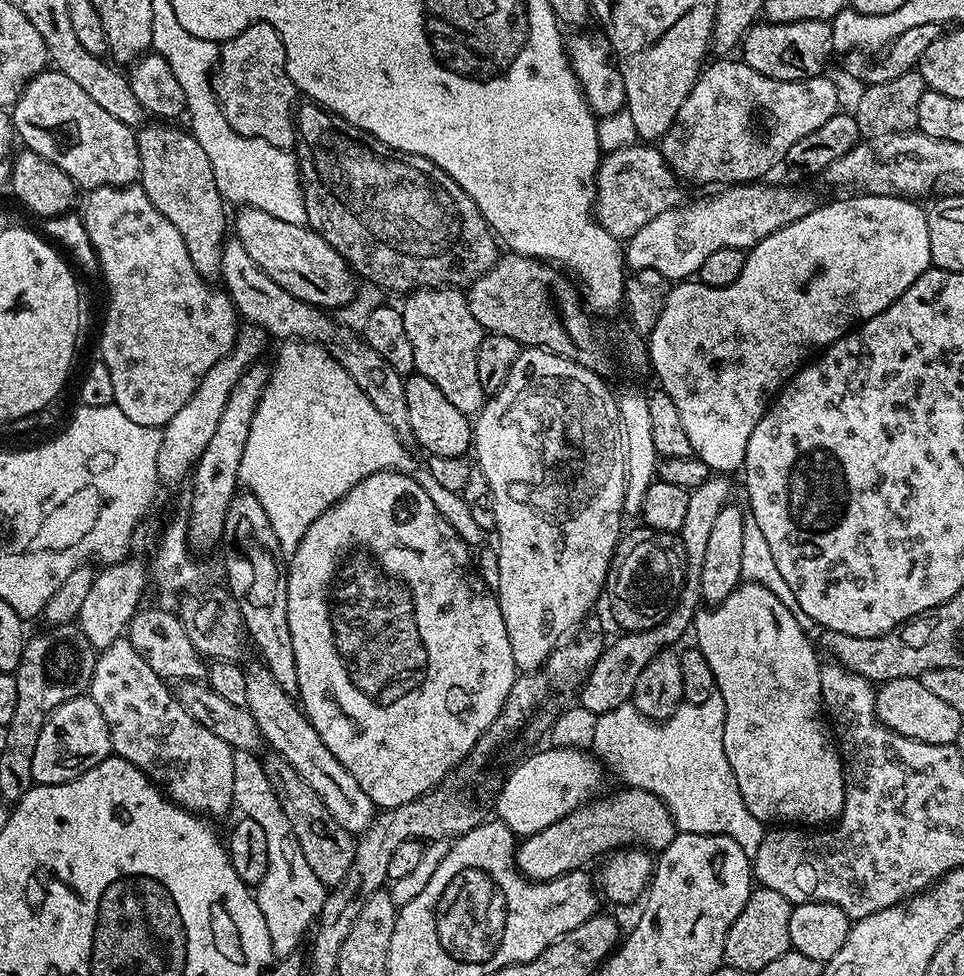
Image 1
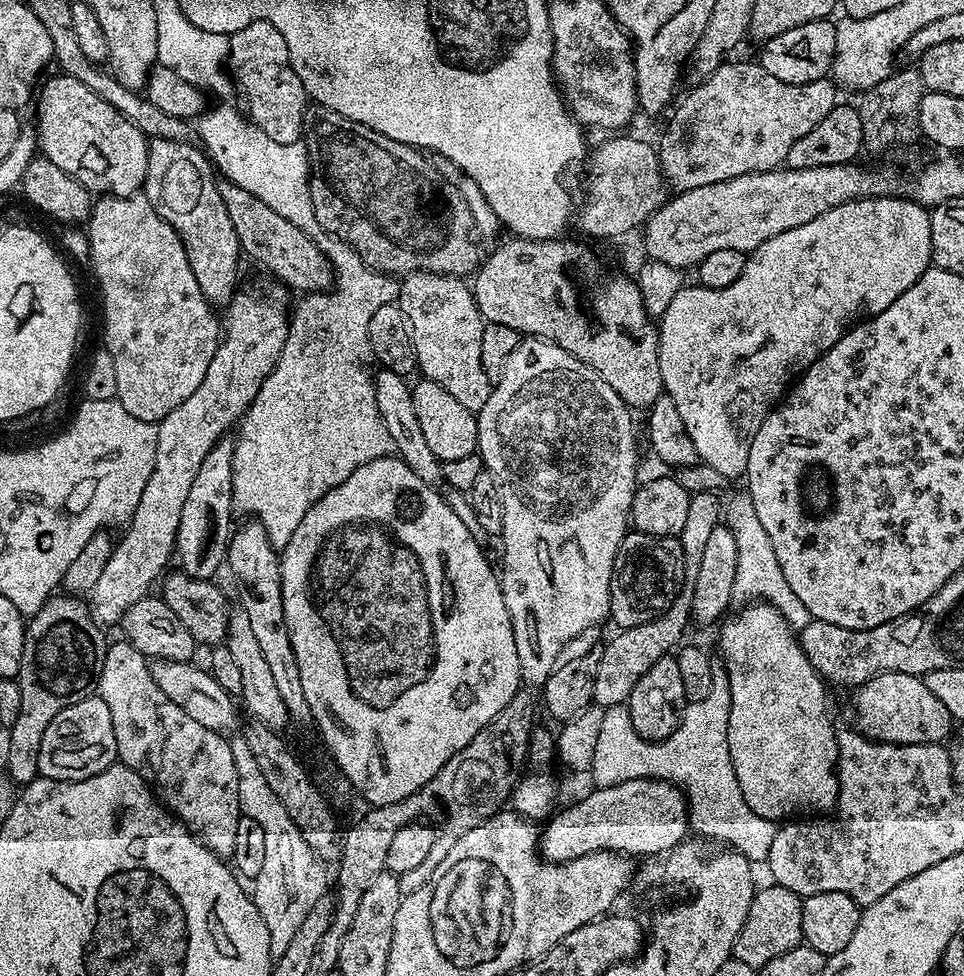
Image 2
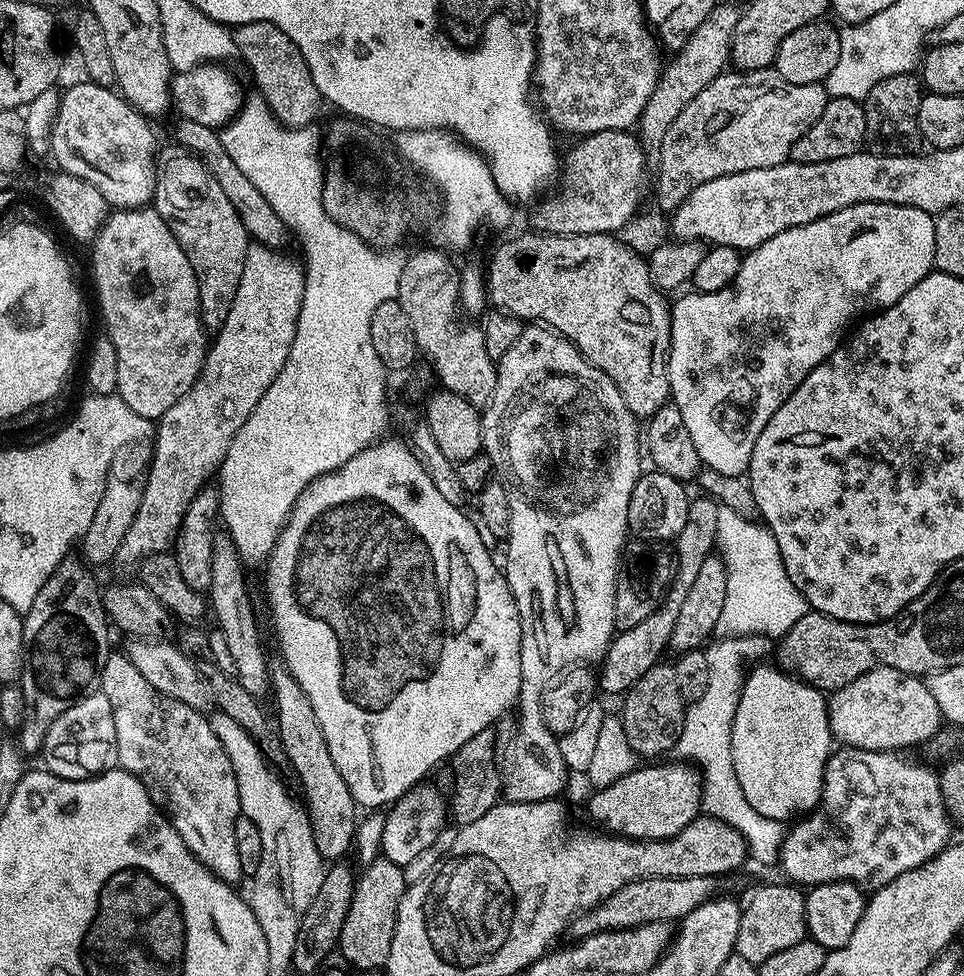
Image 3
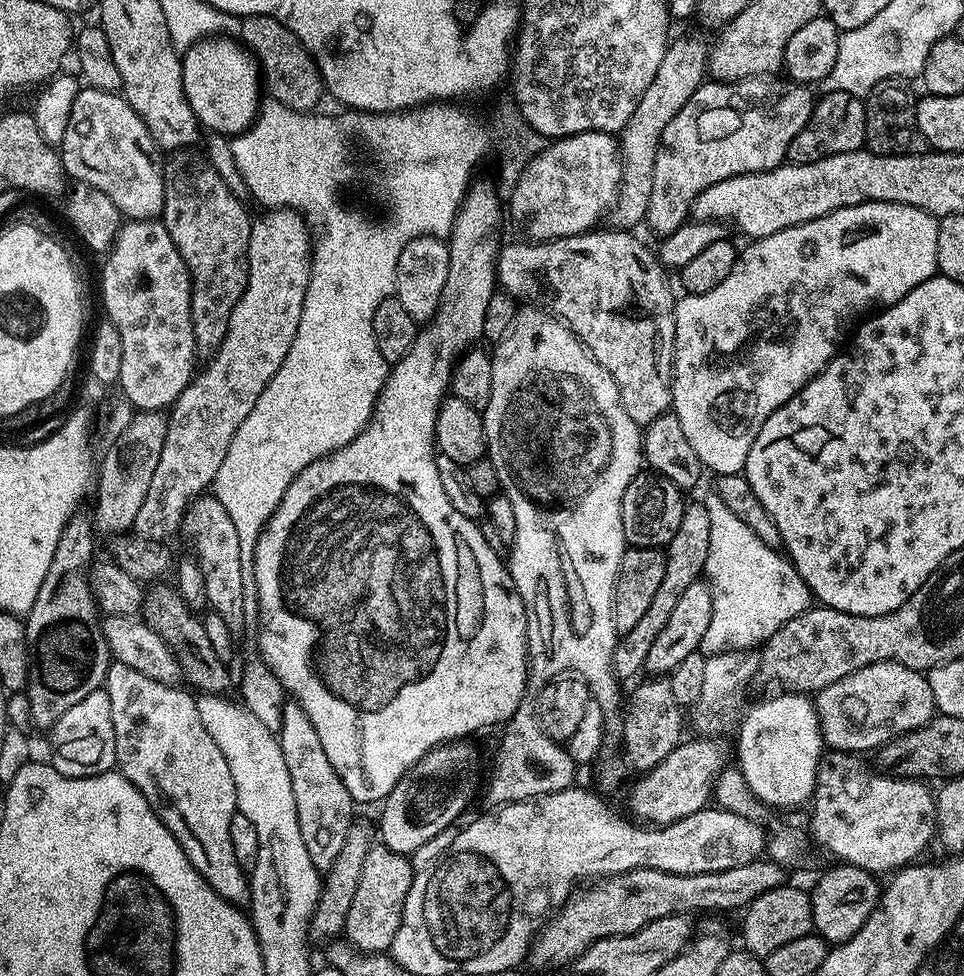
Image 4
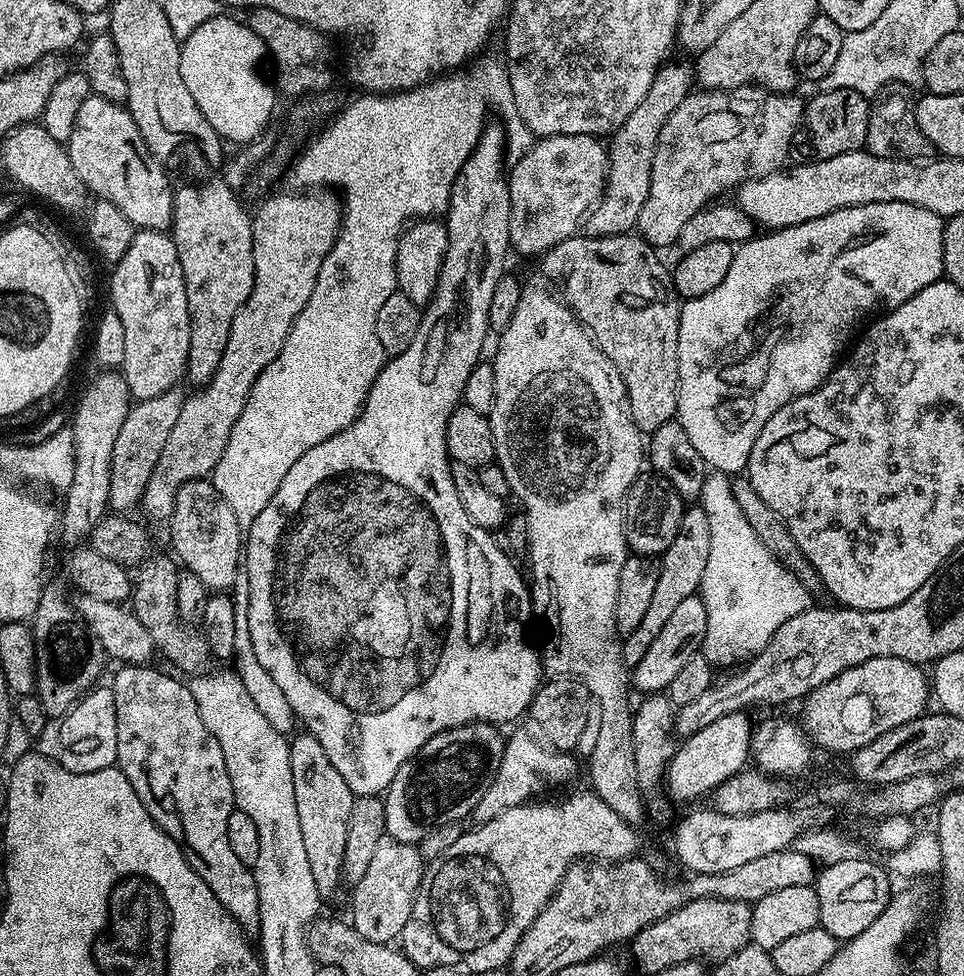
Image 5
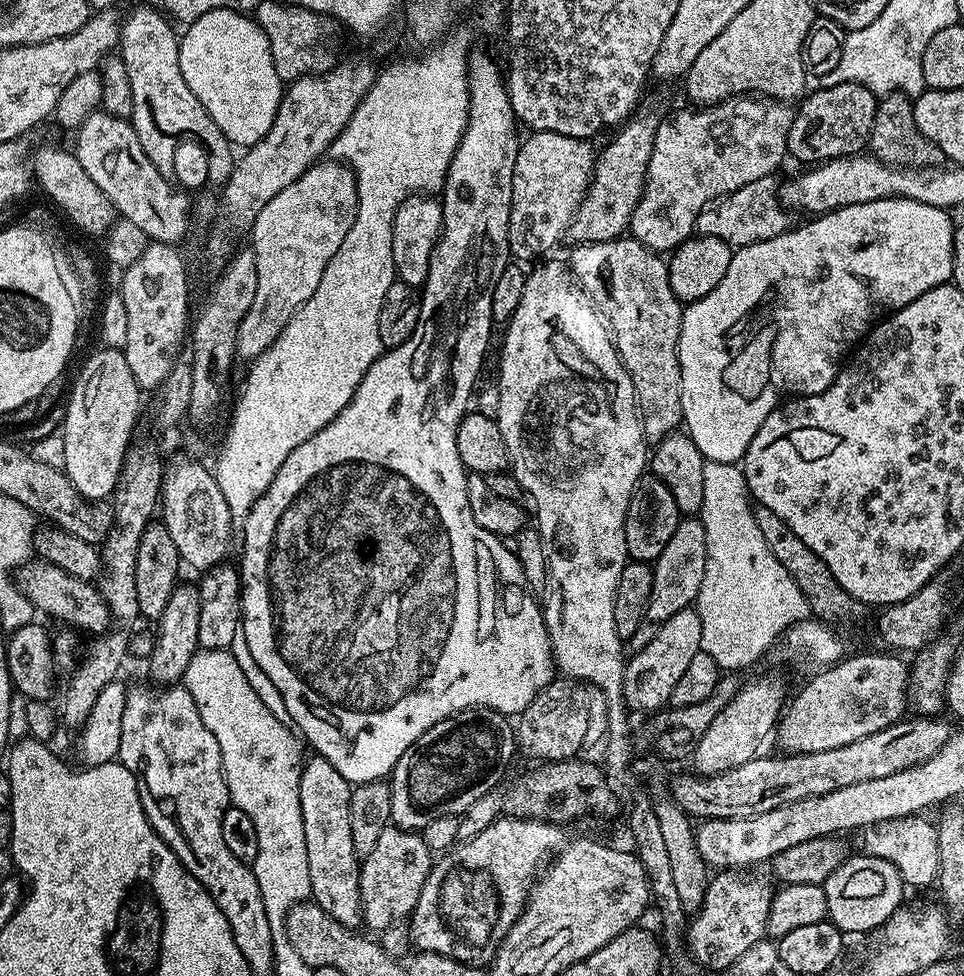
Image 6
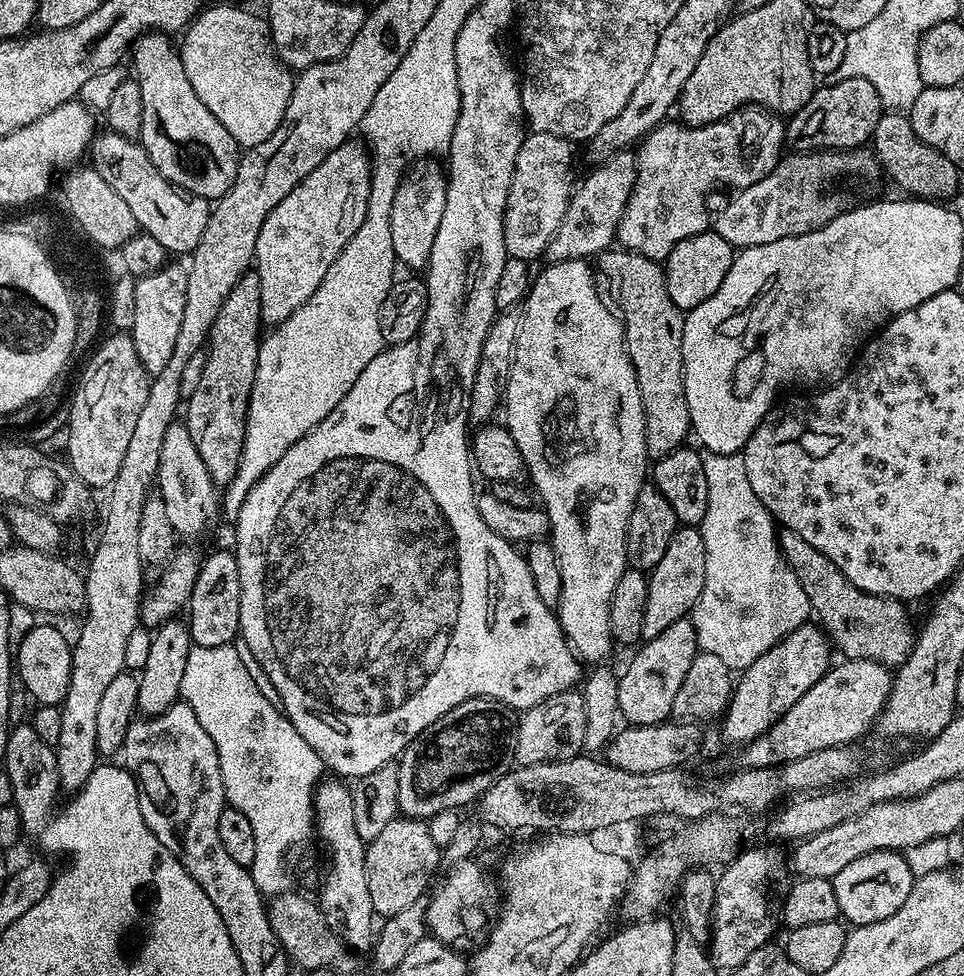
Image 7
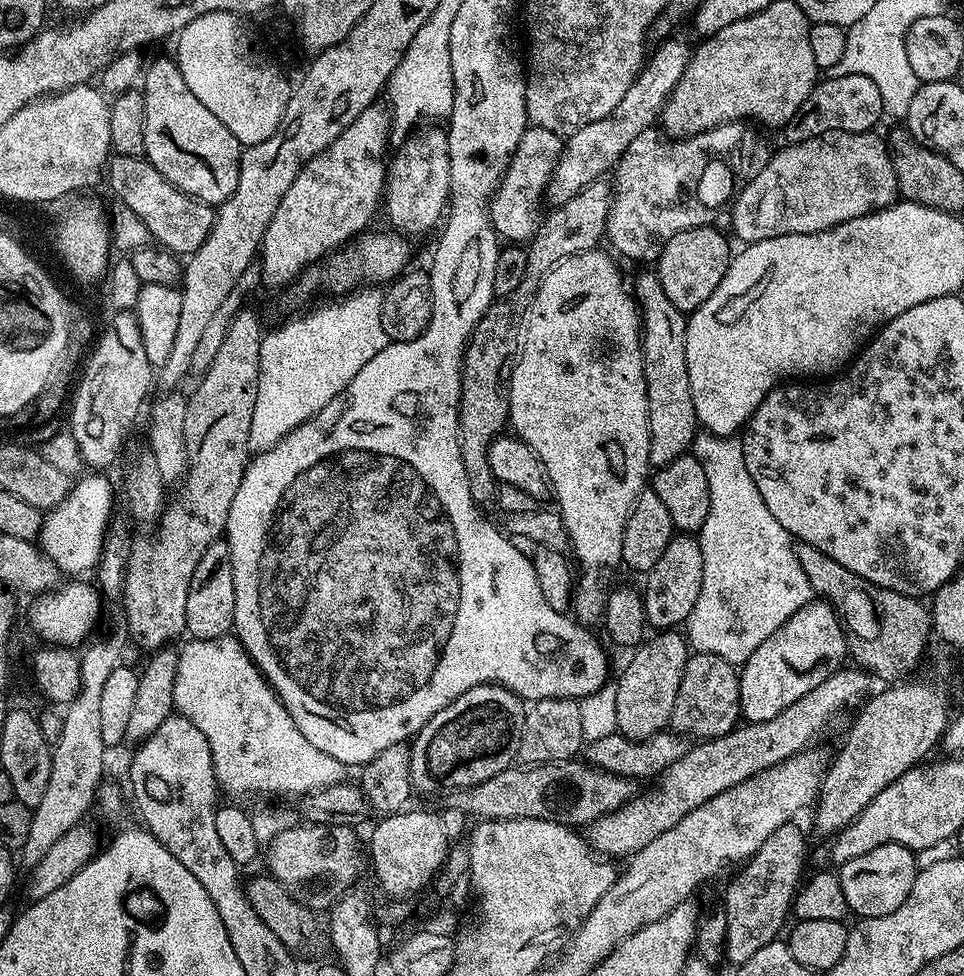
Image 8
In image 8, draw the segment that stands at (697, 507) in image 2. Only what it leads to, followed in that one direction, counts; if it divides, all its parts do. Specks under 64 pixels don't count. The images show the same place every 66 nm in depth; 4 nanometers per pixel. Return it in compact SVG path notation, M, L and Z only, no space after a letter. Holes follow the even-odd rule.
M692 534L673 535L662 558L658 558L642 584L642 595L646 606L648 627L652 630L676 630L687 621L698 593L702 591L702 550L700 541Z

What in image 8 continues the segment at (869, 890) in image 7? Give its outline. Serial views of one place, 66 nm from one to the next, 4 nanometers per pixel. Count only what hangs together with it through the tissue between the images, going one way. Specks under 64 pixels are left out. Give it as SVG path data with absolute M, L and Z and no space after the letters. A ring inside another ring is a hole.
M883 844L874 846L867 854L839 865L838 875L842 882L842 894L846 896L849 913L860 918L878 918L898 910L914 886L918 871L917 853L901 844Z

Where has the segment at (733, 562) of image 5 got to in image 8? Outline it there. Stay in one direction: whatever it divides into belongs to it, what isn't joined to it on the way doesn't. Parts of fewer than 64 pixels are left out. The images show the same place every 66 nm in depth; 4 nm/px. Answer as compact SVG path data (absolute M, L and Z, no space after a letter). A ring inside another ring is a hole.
M701 431L694 441L694 454L698 458L698 462L703 463L702 470L706 470L706 482L710 482L710 514L706 514L706 522L698 533L702 550L702 591L698 593L698 602L694 602L694 610L690 610L688 615L686 639L692 652L718 654L718 658L726 658L726 662L743 666L750 658L750 654L754 654L754 650L758 650L758 646L762 646L762 642L766 642L766 638L770 638L770 634L774 634L774 630L781 628L790 617L798 614L798 610L802 610L802 606L810 603L814 593L806 574L802 574L802 566L798 566L794 538L784 529L782 522L778 522L778 518L774 518L774 514L770 514L770 506L766 506L766 502L762 502L762 494L758 494L758 486L754 486L754 478L750 478L750 470L746 470L743 443L730 436L714 436L711 432Z

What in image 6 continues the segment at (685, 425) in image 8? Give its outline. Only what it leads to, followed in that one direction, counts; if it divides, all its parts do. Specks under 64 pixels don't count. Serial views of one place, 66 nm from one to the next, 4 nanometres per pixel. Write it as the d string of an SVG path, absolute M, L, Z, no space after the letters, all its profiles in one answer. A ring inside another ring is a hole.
M631 238L578 244L571 250L573 252L566 257L566 263L572 273L572 279L606 317L606 323L616 342L616 352L624 364L624 369L630 374L630 382L634 386L644 439L649 445L655 446L670 433L677 431L684 422L682 374L676 349L680 337L682 304L677 300L674 290L670 290L665 257L661 253L651 252L646 246L642 246L642 242Z

